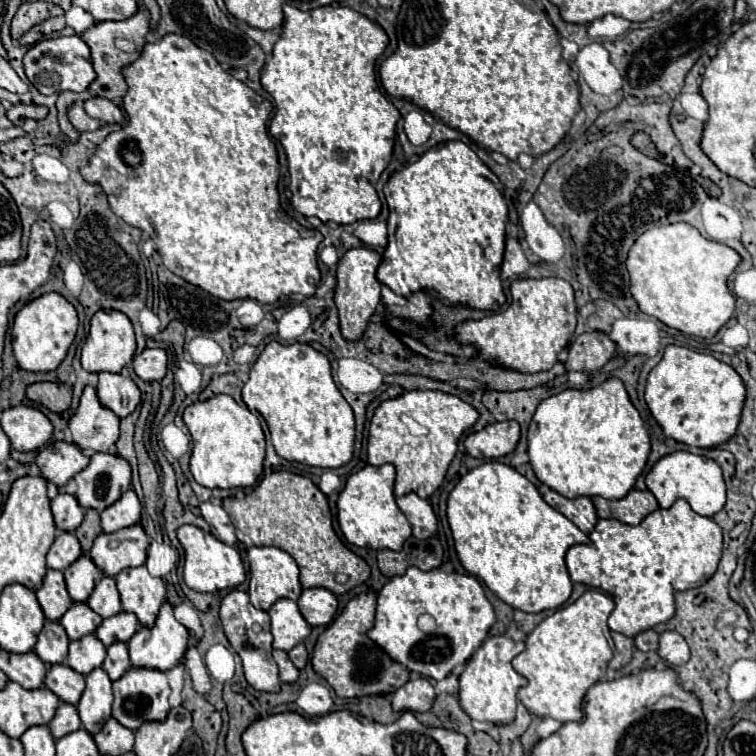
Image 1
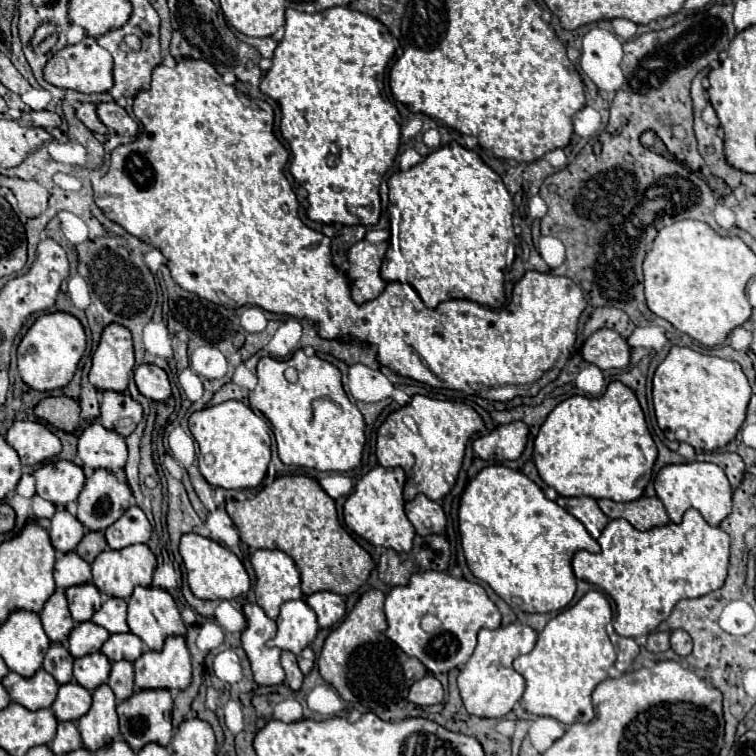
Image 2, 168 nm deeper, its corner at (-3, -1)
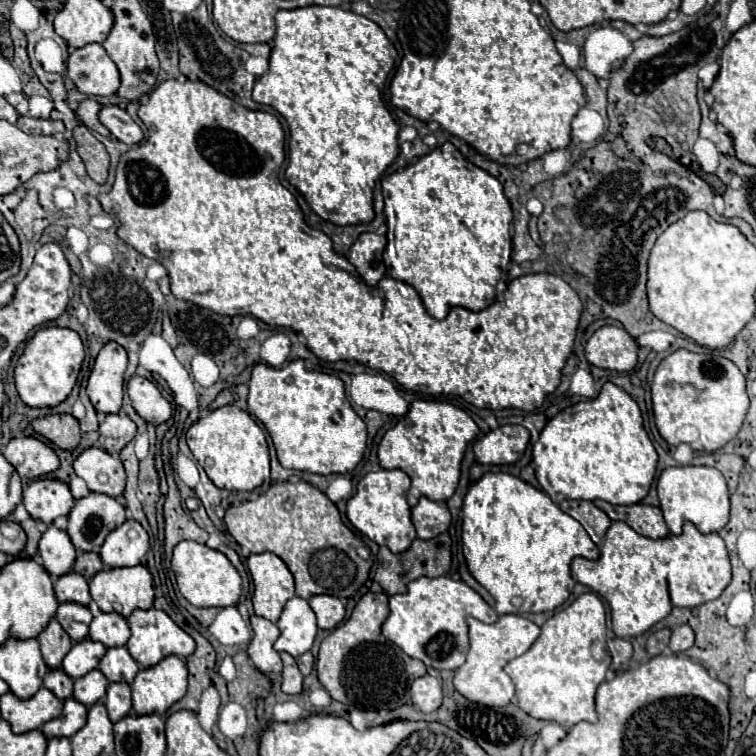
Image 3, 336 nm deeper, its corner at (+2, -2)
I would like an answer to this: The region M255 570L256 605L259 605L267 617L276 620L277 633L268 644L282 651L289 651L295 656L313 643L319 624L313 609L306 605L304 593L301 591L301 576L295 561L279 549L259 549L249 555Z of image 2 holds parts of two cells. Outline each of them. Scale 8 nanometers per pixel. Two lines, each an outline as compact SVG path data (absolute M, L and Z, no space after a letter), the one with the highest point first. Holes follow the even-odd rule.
M259 549L249 557L256 576L256 605L267 617L277 620L283 603L304 599L299 569L287 553L279 549Z
M304 599L283 603L276 624L277 633L268 644L295 656L313 643L320 630L315 612Z

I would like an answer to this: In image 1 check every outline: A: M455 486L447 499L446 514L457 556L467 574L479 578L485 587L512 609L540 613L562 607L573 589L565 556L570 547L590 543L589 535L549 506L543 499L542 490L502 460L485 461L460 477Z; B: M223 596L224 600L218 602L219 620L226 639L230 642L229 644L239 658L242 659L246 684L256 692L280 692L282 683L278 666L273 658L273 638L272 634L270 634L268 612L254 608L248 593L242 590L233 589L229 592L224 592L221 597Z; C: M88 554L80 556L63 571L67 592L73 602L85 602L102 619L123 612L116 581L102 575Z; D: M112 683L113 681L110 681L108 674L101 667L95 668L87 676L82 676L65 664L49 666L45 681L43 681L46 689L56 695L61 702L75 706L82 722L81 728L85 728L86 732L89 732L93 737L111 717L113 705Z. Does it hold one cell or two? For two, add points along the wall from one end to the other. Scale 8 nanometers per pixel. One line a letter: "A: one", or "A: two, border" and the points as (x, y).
A: one
B: one
C: two, border (103, 576), (89, 594), (87, 602)
D: two, border (85, 676), (85, 687), (76, 706)

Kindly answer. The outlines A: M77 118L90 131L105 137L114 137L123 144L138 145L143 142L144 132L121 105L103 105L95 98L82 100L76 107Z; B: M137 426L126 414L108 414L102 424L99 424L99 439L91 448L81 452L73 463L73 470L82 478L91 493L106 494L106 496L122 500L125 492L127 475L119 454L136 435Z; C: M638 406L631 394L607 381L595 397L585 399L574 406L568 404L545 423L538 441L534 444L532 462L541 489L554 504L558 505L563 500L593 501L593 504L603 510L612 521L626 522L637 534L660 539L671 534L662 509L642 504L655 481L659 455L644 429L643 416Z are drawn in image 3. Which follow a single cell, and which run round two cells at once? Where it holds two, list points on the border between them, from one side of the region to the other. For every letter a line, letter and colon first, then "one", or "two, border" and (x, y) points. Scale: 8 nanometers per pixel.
A: two, border (103, 105), (99, 109), (98, 119), (111, 136)
B: two, border (94, 446), (107, 453), (118, 455)
C: two, border (593, 501), (599, 498), (614, 504), (631, 505), (633, 503), (641, 503)

